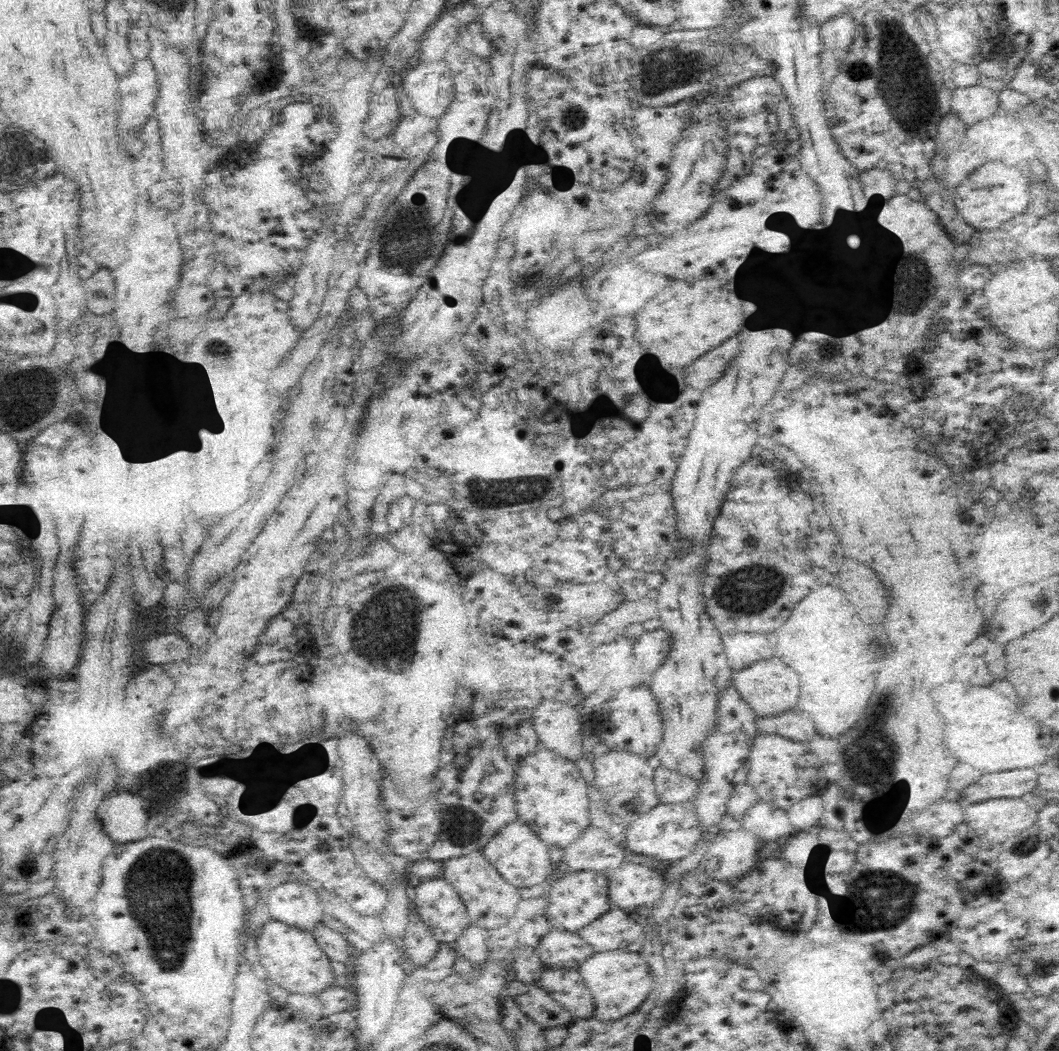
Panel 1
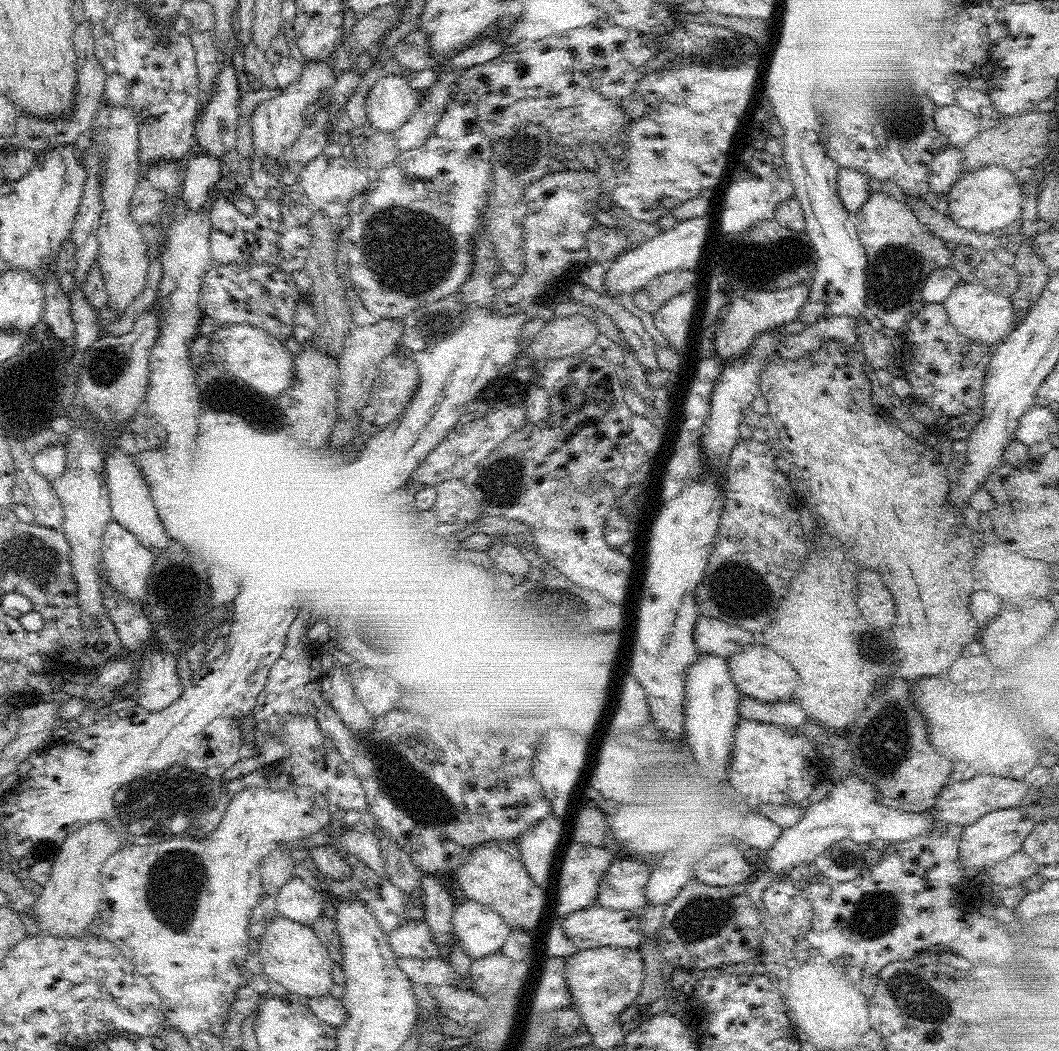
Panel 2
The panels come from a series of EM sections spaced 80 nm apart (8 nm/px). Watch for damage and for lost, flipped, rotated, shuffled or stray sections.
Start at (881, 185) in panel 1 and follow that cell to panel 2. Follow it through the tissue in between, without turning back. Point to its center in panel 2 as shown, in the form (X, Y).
(853, 188)

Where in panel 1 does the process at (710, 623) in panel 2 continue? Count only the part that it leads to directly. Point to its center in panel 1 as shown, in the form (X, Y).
(741, 649)

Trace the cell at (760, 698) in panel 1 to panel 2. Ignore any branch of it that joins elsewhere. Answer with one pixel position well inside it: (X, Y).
(760, 674)

